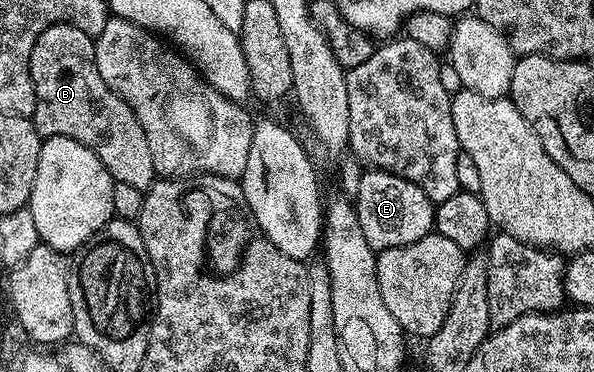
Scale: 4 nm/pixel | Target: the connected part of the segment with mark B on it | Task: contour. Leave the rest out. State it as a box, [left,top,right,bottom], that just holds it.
[30,22,156,191]

